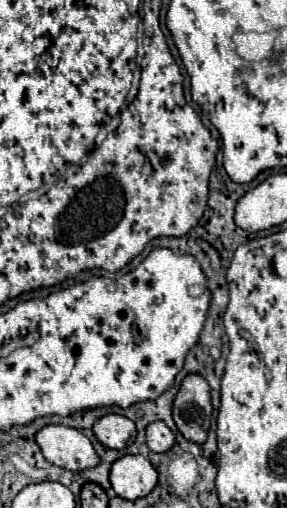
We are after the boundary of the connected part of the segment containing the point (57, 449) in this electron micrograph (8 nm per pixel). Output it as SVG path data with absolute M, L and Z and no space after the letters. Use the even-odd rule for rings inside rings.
M45 426L35 436L35 440L41 446L45 460L59 468L81 472L87 468L95 468L101 462L89 438L69 426Z

